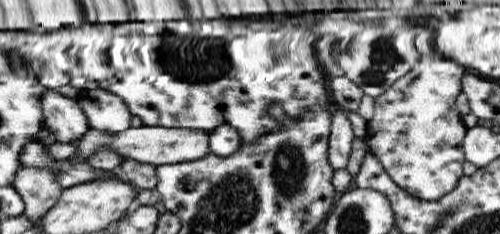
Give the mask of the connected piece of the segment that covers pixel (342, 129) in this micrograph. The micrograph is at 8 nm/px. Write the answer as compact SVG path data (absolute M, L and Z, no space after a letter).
M333 107L332 115L332 133L329 141L329 160L332 167L339 172L342 168L345 169L347 158L351 150L351 140L354 134L347 118L346 111Z

